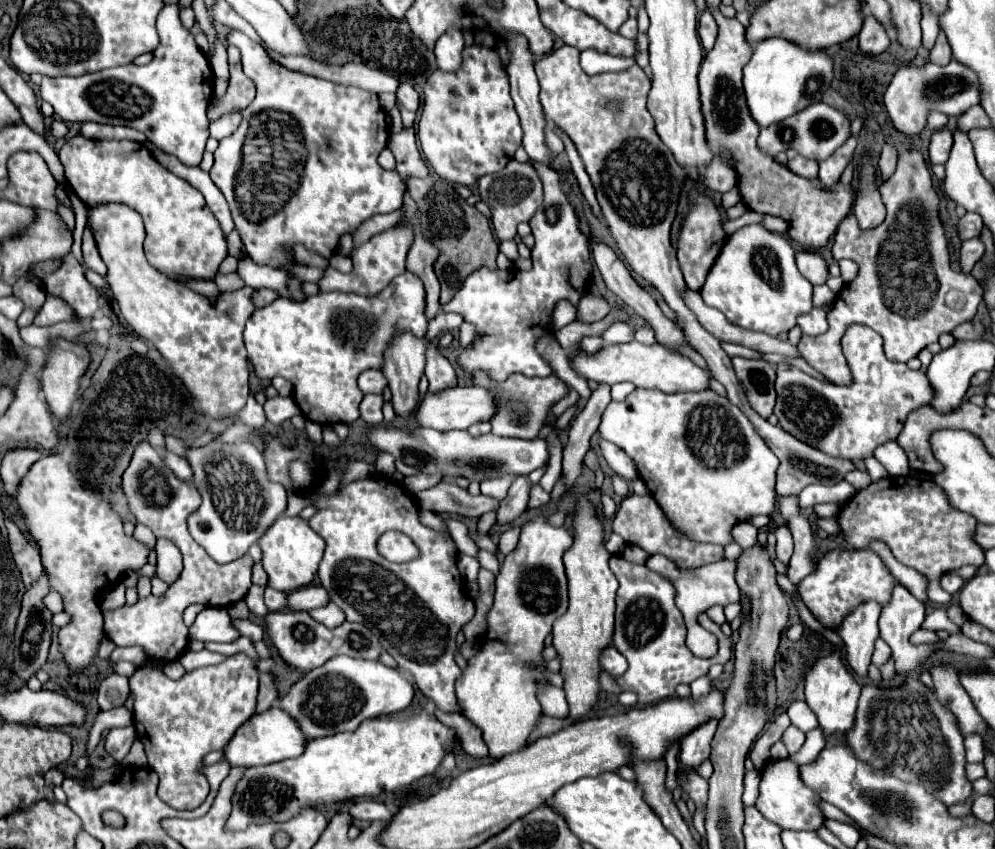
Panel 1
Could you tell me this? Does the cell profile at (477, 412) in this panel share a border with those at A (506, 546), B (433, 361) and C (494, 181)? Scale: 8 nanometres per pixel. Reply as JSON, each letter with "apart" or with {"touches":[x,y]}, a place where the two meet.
{"A":"apart","B":{"touches":[443,389]},"C":"apart"}

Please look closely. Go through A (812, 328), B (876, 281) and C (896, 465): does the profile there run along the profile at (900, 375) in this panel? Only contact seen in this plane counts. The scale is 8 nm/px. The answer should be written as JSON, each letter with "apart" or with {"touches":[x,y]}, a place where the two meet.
{"A":"apart","B":{"touches":[845,357]},"C":{"touches":[882,444]}}

